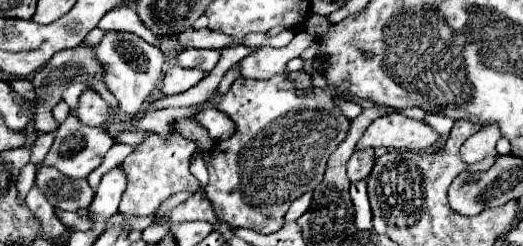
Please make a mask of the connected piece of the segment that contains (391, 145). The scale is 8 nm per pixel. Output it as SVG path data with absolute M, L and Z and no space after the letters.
M400 113L378 117L368 125L356 149L386 147L388 151L424 151L440 139L424 121L408 119Z

